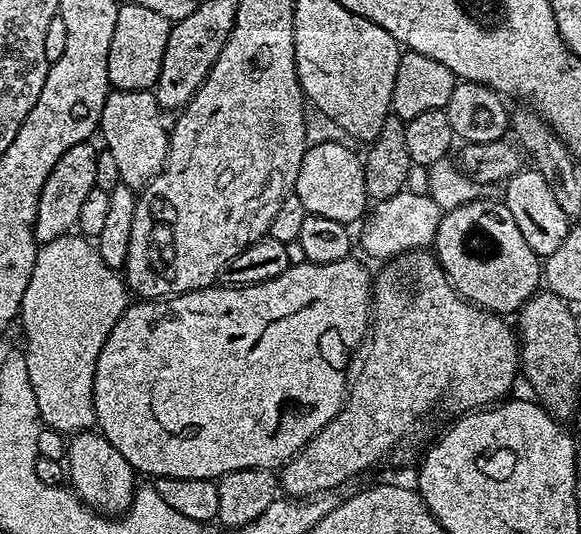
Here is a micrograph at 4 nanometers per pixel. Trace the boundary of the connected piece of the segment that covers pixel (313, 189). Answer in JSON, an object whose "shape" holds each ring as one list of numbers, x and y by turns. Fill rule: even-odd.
{"shape":[[335,140,312,143,305,158,301,158,301,170,297,170,293,195,301,198,301,206,305,206,307,213,312,216,333,218,333,222,354,225,363,220,369,208,363,167,364,161,360,153,355,153,353,149,346,148]]}

